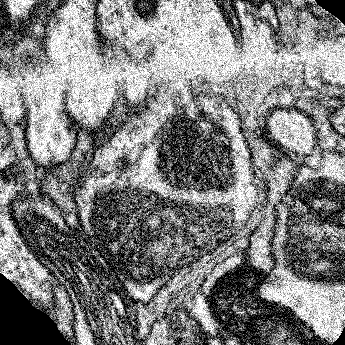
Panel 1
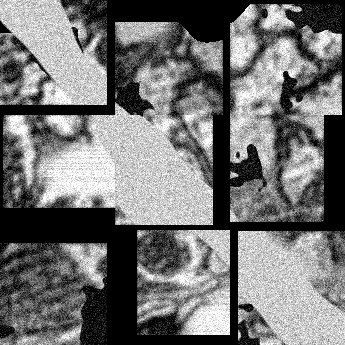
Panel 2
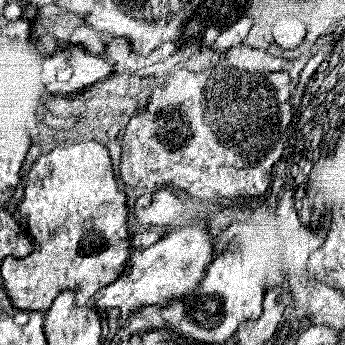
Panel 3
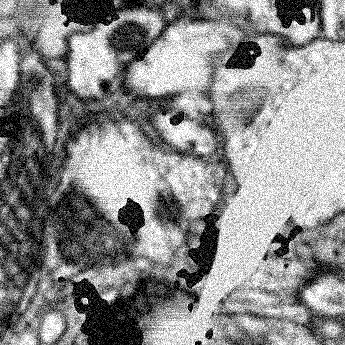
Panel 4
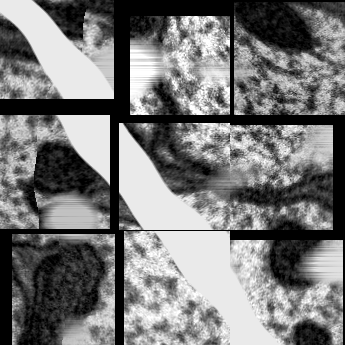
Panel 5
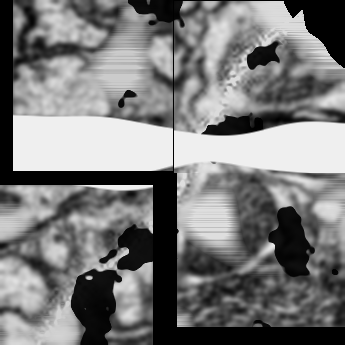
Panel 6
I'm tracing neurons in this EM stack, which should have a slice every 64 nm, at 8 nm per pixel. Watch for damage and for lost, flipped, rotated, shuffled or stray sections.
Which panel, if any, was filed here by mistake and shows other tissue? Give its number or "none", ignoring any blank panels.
5

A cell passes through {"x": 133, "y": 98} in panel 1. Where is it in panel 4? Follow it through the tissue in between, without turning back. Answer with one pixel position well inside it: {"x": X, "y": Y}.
{"x": 188, "y": 136}

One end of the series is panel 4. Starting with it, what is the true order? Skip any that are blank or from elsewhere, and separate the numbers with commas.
4, 3, 6, 2, 1

